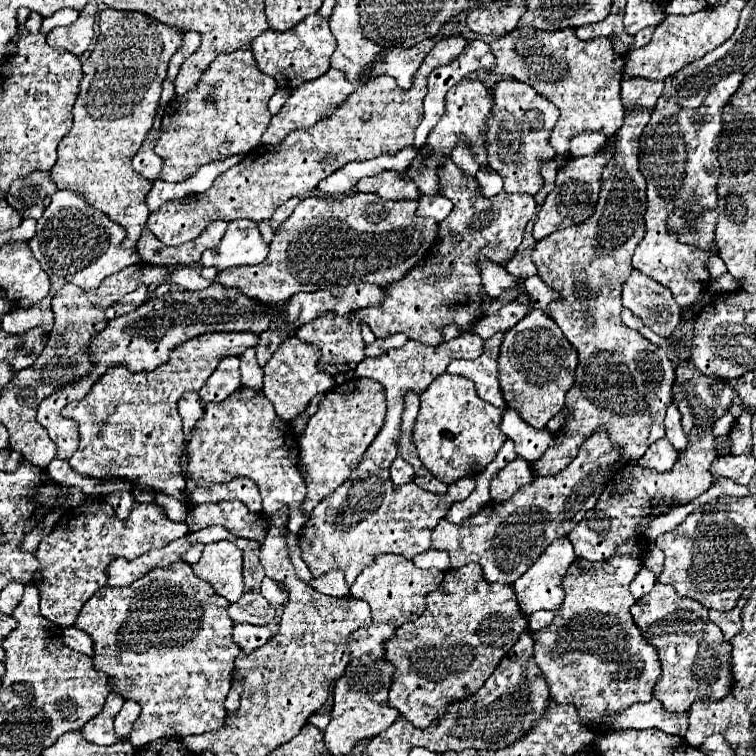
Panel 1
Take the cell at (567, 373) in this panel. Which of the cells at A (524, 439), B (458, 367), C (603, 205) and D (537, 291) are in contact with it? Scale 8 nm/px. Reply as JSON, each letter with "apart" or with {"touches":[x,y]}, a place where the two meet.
{"A":{"touches":[524,420]},"B":{"touches":[497,371]},"C":{"touches":[573,348]},"D":{"touches":[540,310]}}

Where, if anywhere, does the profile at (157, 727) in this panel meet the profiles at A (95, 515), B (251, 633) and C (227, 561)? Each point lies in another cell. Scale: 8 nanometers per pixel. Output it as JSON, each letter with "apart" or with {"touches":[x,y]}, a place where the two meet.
{"A":{"touches":[86,602]},"B":{"touches":[233,639]},"C":{"touches":[210,584]}}

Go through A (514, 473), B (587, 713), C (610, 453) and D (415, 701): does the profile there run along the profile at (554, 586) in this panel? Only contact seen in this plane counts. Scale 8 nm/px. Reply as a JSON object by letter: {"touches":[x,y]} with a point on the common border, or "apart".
{"A":"apart","B":{"touches":[562,580]},"C":{"touches":[540,556]},"D":{"touches":[518,602]}}

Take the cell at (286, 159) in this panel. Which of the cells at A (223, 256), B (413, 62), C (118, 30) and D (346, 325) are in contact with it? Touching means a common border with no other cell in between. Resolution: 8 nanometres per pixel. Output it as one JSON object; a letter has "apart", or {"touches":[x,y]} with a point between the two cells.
{"A":{"touches":[243,218]},"B":{"touches":[413,73]},"C":{"touches":[147,217]},"D":"apart"}

